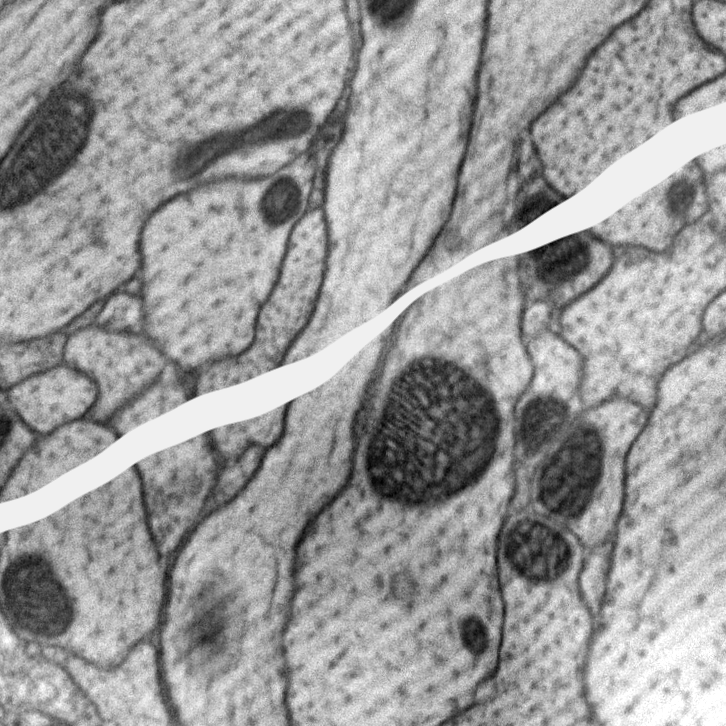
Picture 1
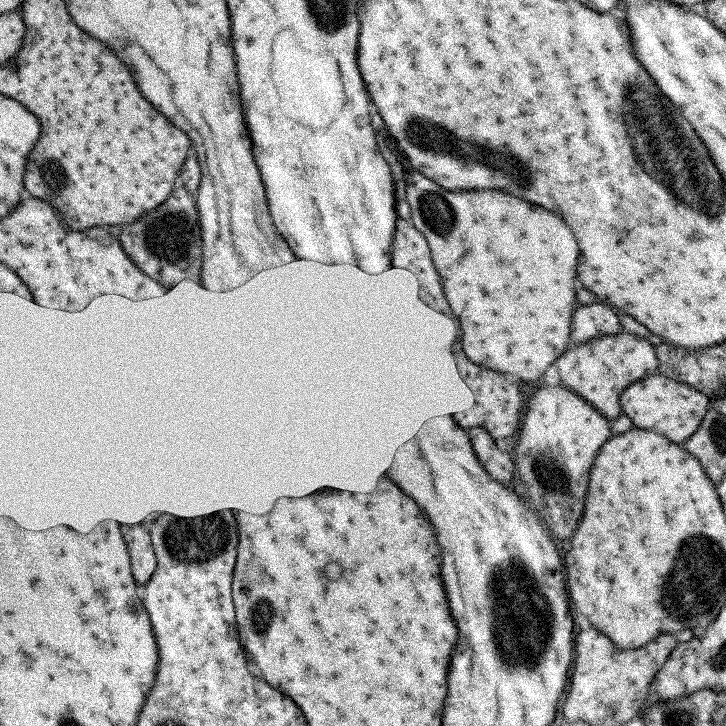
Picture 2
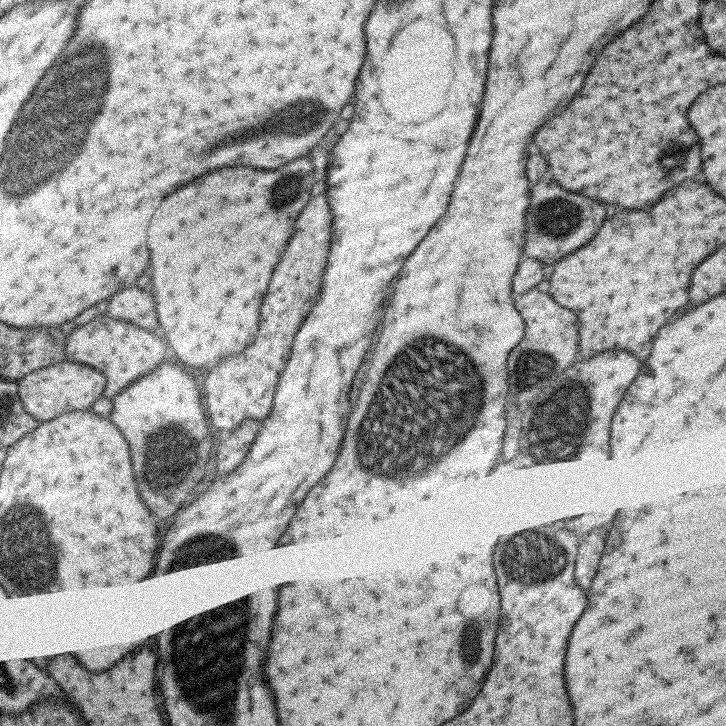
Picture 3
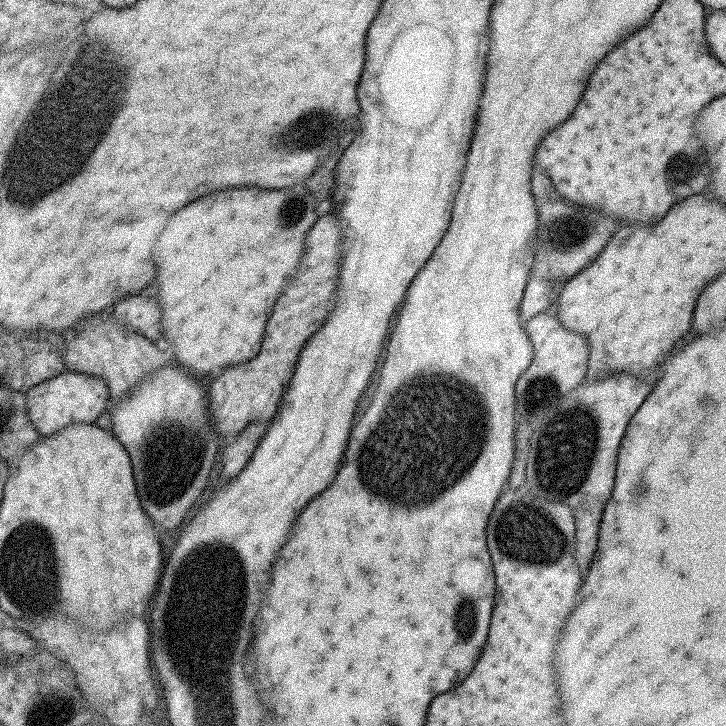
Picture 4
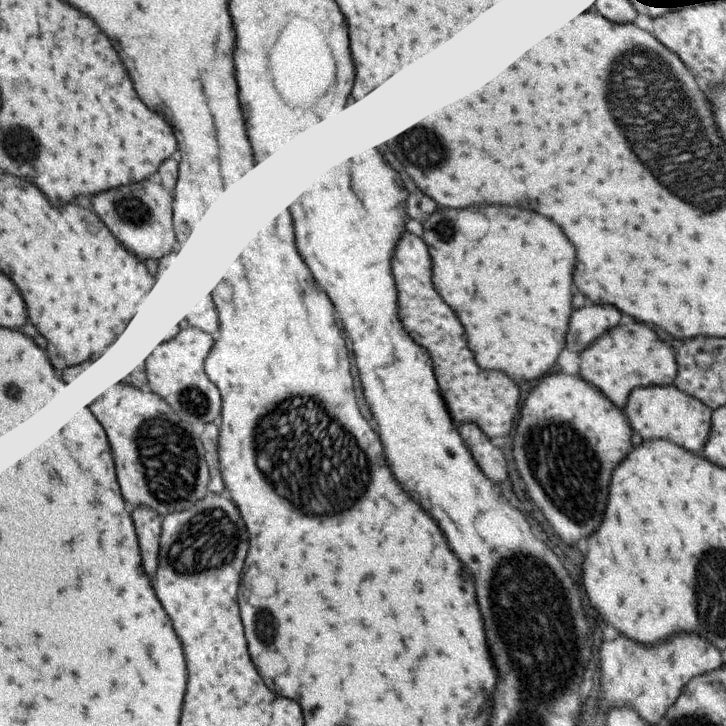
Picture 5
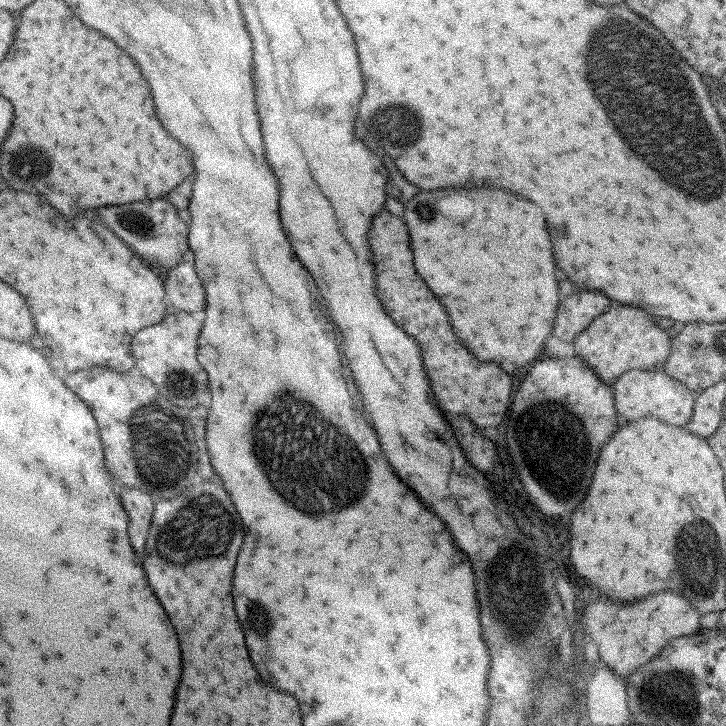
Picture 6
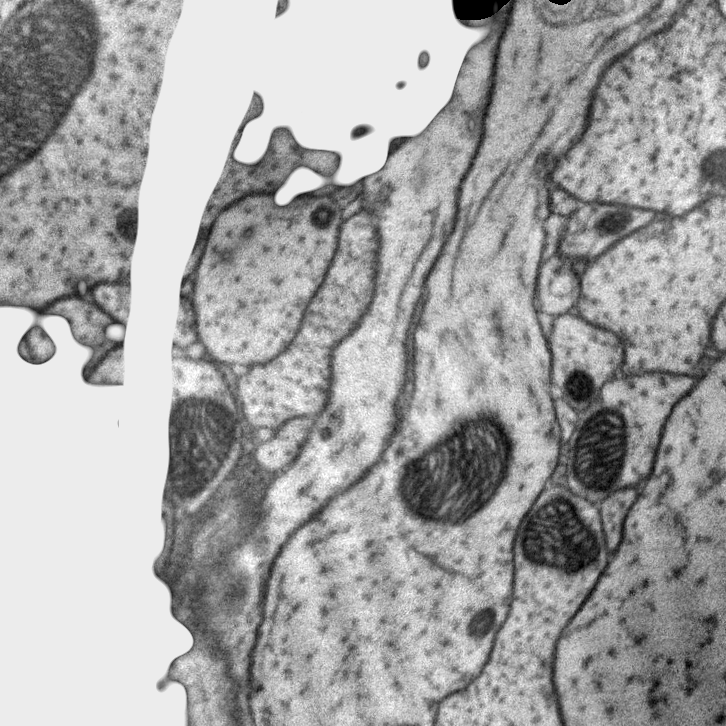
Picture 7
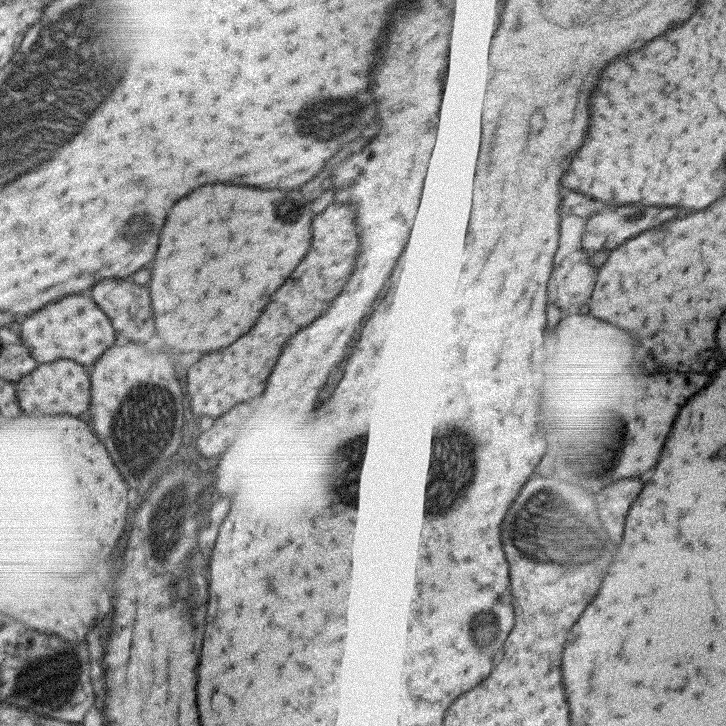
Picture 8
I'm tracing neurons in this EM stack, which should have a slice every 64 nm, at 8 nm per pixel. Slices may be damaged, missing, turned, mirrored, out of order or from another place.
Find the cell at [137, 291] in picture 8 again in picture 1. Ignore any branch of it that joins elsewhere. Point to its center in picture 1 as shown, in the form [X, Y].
[122, 313]

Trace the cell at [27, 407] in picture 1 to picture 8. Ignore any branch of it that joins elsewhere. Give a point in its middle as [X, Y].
[61, 387]

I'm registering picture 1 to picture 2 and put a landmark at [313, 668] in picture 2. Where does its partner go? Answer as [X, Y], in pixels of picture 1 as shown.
[423, 688]

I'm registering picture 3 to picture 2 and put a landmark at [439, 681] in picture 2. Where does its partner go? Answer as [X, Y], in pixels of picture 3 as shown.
[292, 706]

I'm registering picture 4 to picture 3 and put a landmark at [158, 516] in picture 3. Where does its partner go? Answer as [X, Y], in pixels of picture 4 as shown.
[162, 533]

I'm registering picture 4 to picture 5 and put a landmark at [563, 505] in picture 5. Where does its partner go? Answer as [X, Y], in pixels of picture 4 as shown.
[174, 490]

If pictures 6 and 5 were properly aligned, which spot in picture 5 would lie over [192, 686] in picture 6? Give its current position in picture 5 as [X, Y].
[201, 697]

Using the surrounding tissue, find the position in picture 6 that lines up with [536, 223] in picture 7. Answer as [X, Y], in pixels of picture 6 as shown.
[202, 220]

